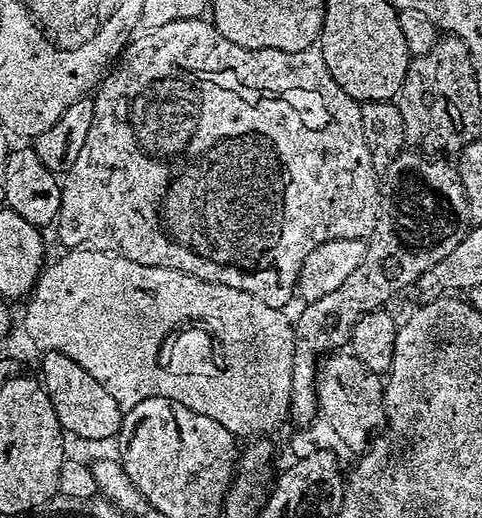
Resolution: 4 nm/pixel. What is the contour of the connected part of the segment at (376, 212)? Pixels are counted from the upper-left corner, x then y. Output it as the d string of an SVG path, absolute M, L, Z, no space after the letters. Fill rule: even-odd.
M204 17L168 22L163 24L163 28L138 33L130 41L92 95L94 116L91 128L87 131L87 138L79 151L79 156L75 159L74 166L63 174L61 203L55 231L57 230L57 238L65 245L66 251L106 250L108 254L121 254L127 260L135 260L135 264L171 268L195 276L199 280L222 282L233 288L239 288L263 300L263 304L271 304L271 308L279 310L288 307L288 302L295 298L303 260L311 256L315 247L340 238L368 239L372 235L377 226L377 217L381 214L379 171L371 160L367 140L363 140L361 103L347 96L347 92L343 92L343 88L335 84L323 60L323 52L316 45L303 48L299 52L283 52L271 48L257 50L263 62L267 60L267 64L271 64L271 72L277 72L275 88L277 96L281 96L281 102L265 102L265 106L259 108L257 112L255 112L255 98L259 98L259 82L257 82L257 92L255 86L247 84L247 80L237 82L235 88L225 84L221 86L213 78L207 78L211 72L195 70L195 68L205 68L205 64L207 68L211 68L213 60L219 60L221 54L225 54L225 50L229 52L227 36L219 33L212 21Z

